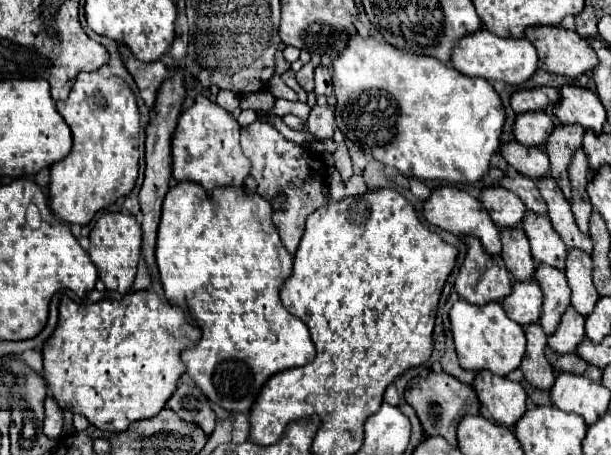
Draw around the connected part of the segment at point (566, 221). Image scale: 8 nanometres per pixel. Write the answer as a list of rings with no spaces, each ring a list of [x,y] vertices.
[[[543,177],[543,179],[537,179],[537,187],[549,207],[549,219],[553,223],[553,229],[559,233],[559,237],[563,239],[563,243],[573,249],[581,249],[585,253],[591,253],[593,251],[593,243],[589,239],[589,235],[583,235],[577,225],[575,225],[575,219],[573,219],[573,213],[571,213],[571,207],[567,203],[567,199],[563,197],[563,193],[559,191],[557,183],[551,179],[551,177]]]

